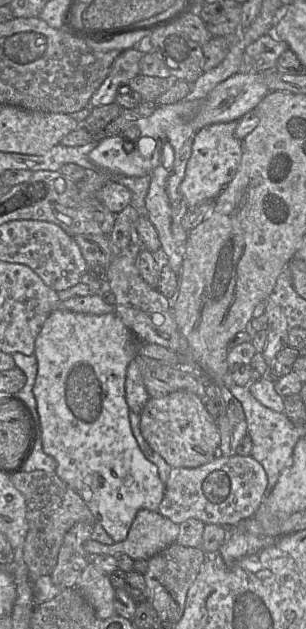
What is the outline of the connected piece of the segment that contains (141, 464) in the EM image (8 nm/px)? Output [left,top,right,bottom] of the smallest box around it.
[33,309,183,542]

